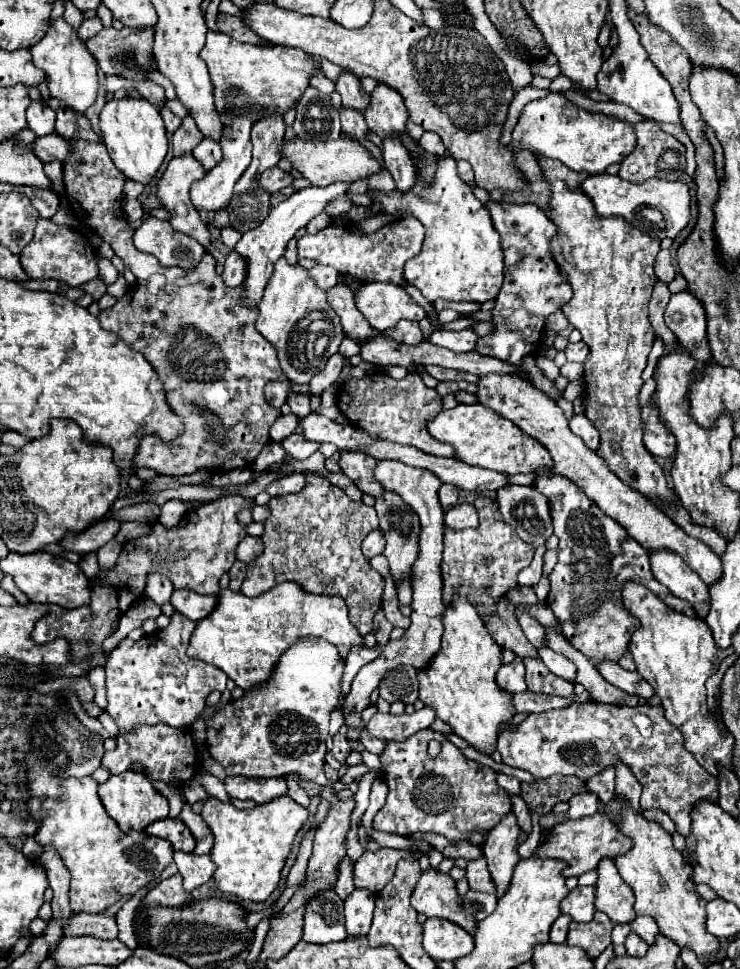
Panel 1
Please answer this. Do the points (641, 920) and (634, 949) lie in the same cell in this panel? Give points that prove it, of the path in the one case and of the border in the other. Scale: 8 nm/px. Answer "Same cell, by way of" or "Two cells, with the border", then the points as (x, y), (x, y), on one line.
Two cells, with the border (632, 932), (642, 937), (642, 939), (644, 939), (644, 941), (646, 941), (646, 943), (649, 946)

